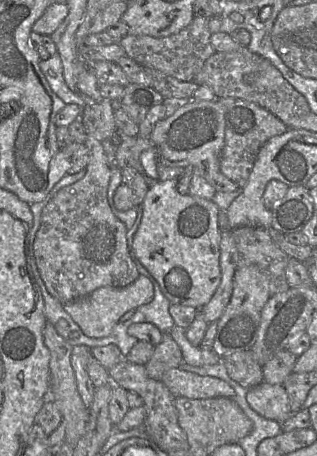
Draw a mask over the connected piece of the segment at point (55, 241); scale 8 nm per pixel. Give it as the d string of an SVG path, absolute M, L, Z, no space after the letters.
M87 135L84 144L88 149L88 164L85 168L85 176L59 190L43 208L41 224L33 242L33 255L45 286L48 292L62 304L85 297L101 287L128 286L140 276L129 255L128 229L113 214L108 203L111 165L107 160L102 143L94 136Z

